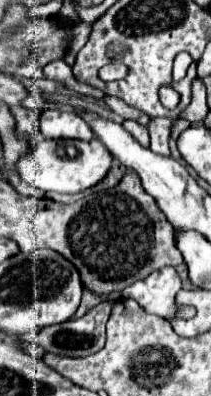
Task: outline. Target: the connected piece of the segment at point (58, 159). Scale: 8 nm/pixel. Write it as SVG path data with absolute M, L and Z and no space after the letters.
M39 140L33 150L29 150L25 156L17 162L19 176L45 190L45 192L61 192L61 194L77 194L87 188L93 188L99 184L109 168L113 166L113 154L97 140Z

